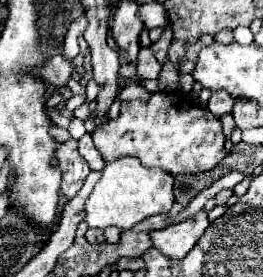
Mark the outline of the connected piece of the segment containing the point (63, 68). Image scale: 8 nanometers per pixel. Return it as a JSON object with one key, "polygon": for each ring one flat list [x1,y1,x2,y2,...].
{"polygon":[[59,52,53,58,49,58,43,66,39,66,39,78,49,84,49,88,61,88,71,78,71,62,65,60,65,56]]}

